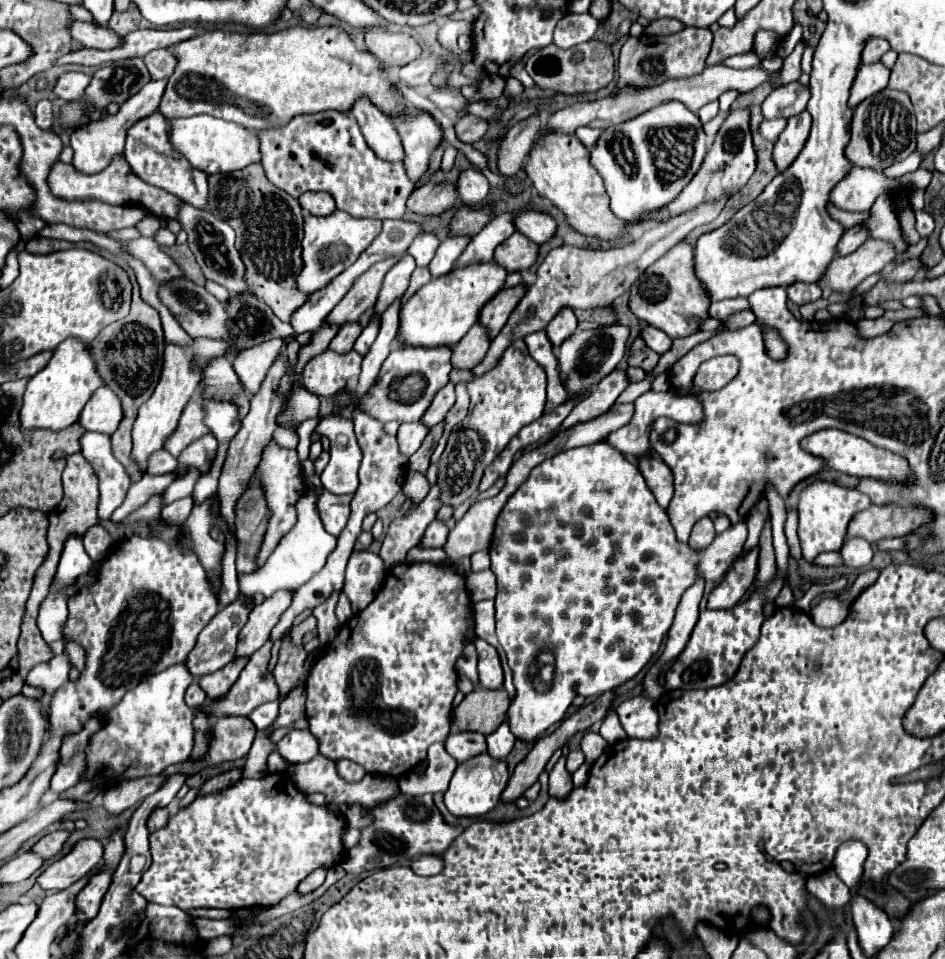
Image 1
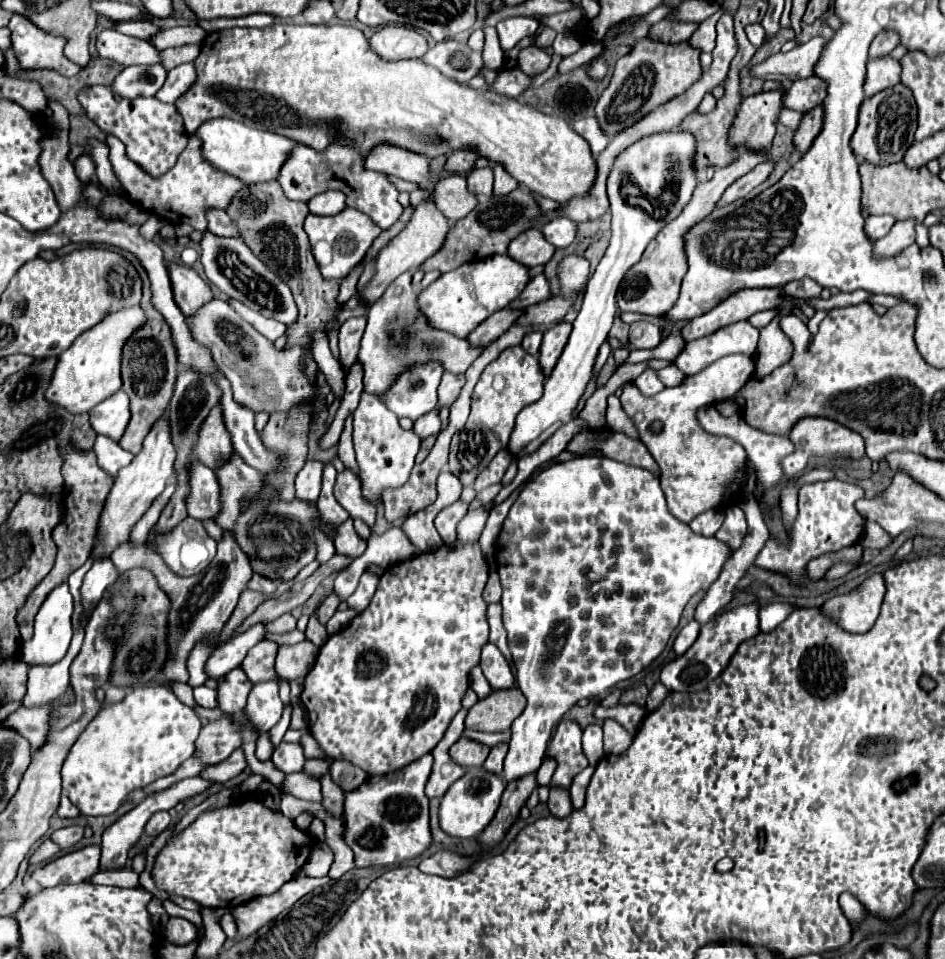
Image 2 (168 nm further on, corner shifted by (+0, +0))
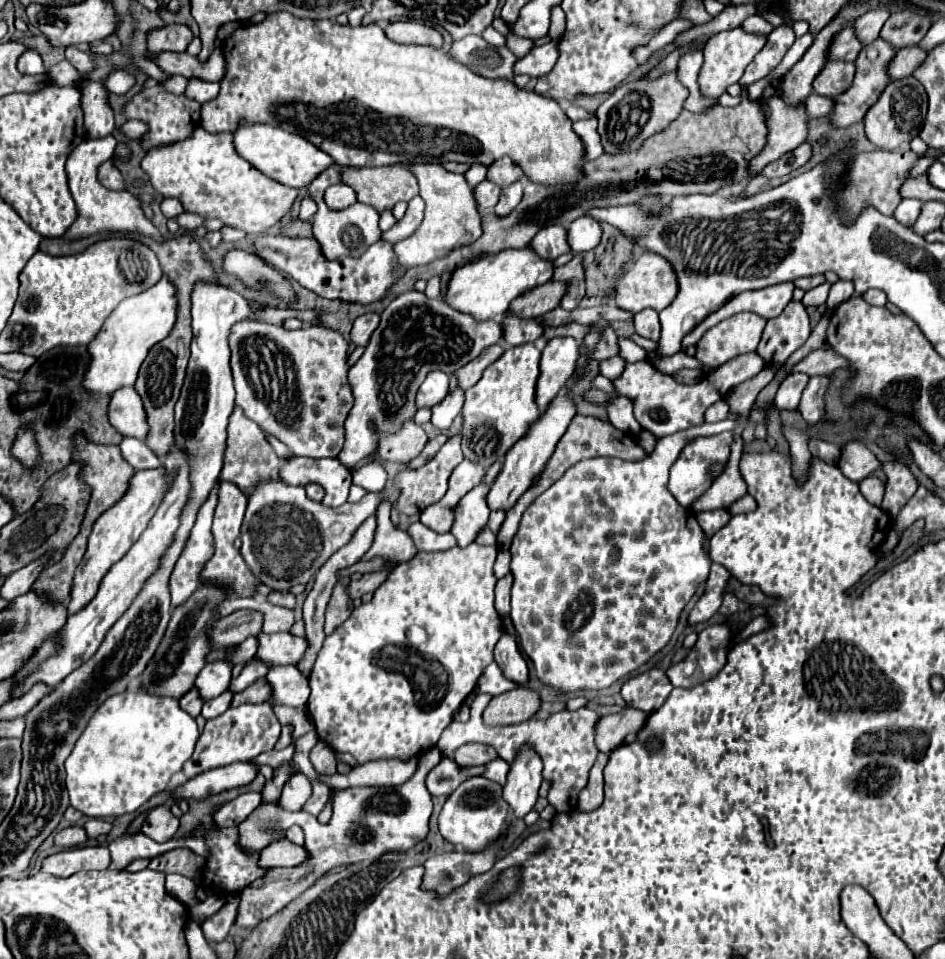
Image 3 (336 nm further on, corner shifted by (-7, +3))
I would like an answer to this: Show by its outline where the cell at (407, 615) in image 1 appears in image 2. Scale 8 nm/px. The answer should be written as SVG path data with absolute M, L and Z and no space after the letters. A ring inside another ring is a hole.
M479 542L463 544L463 546L455 546L455 548L441 546L437 550L423 552L415 558L405 560L405 562L393 564L391 568L387 568L383 572L383 576L379 578L377 592L375 592L373 600L369 602L369 606L361 614L357 614L349 626L331 634L323 642L323 646L319 648L319 656L315 660L315 666L305 676L305 682L303 682L301 702L303 702L305 712L307 712L307 726L309 726L311 736L319 742L321 750L327 754L329 760L347 760L347 762L357 764L361 770L375 776L375 774L389 774L389 772L401 770L407 764L411 764L413 760L417 760L419 756L429 754L437 746L437 742L443 738L449 722L461 710L461 698L469 688L469 672L471 672L471 668L475 668L479 664L481 648L489 642L489 624L487 624L487 616L485 616L487 604L481 598L483 588L487 584L487 576L489 576L489 566L487 566L487 560L481 552ZM341 754L357 754L357 760L355 758L353 760L341 758Z

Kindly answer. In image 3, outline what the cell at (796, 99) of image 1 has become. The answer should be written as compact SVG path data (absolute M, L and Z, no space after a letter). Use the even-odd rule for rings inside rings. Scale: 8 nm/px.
M832 61L826 63L824 69L816 75L812 89L816 95L822 97L838 97L838 93L844 93L852 85L852 77L854 77L854 63Z

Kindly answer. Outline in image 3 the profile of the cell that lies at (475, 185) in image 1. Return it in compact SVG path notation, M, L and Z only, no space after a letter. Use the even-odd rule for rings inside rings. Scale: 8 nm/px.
M502 157L502 159L498 159L498 161L494 161L490 167L488 167L488 175L486 175L486 179L488 181L494 181L498 187L506 187L506 185L510 185L512 181L516 181L516 179L522 179L524 177L524 173L508 159L508 157Z

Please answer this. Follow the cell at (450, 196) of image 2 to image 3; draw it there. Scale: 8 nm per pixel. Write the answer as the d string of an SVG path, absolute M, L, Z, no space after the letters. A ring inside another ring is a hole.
M490 181L478 183L472 191L474 191L474 199L476 199L476 203L478 203L478 211L480 211L480 213L494 209L494 205L498 203L500 187L496 187L496 185L490 183Z

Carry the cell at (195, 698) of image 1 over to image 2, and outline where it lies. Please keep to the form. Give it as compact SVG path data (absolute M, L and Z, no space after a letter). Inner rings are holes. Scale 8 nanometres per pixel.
M209 684L193 688L193 696L195 696L195 702L203 708L217 708L217 692Z

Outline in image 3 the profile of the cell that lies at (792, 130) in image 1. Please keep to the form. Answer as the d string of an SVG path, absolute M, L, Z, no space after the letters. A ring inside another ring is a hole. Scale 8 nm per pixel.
M876 39L874 43L866 45L858 59L854 61L856 63L856 75L854 75L854 83L848 91L844 91L842 95L838 95L834 99L834 109L830 113L830 125L834 129L842 129L842 127L850 127L852 123L858 123L862 121L866 109L870 109L870 105L874 105L874 101L878 99L878 95L884 91L884 85L888 85L888 77L886 77L886 65L890 63L890 57L894 57L894 47L890 47L886 41L882 39Z

